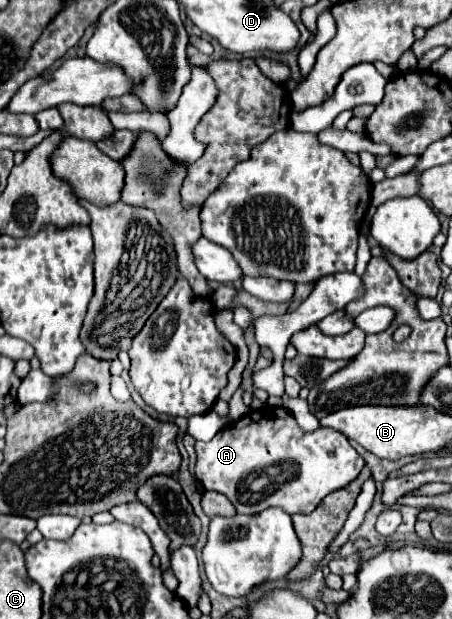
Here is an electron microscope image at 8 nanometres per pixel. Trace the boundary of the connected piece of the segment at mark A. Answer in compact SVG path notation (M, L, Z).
M266 407L260 411L252 411L246 417L230 423L222 431L218 431L210 441L196 443L196 479L204 489L224 493L238 513L260 513L268 507L280 507L286 513L312 513L320 501L354 481L354 477L362 471L364 459L350 445L348 437L340 431L320 427L314 433L306 433L298 427L296 419L284 407Z

